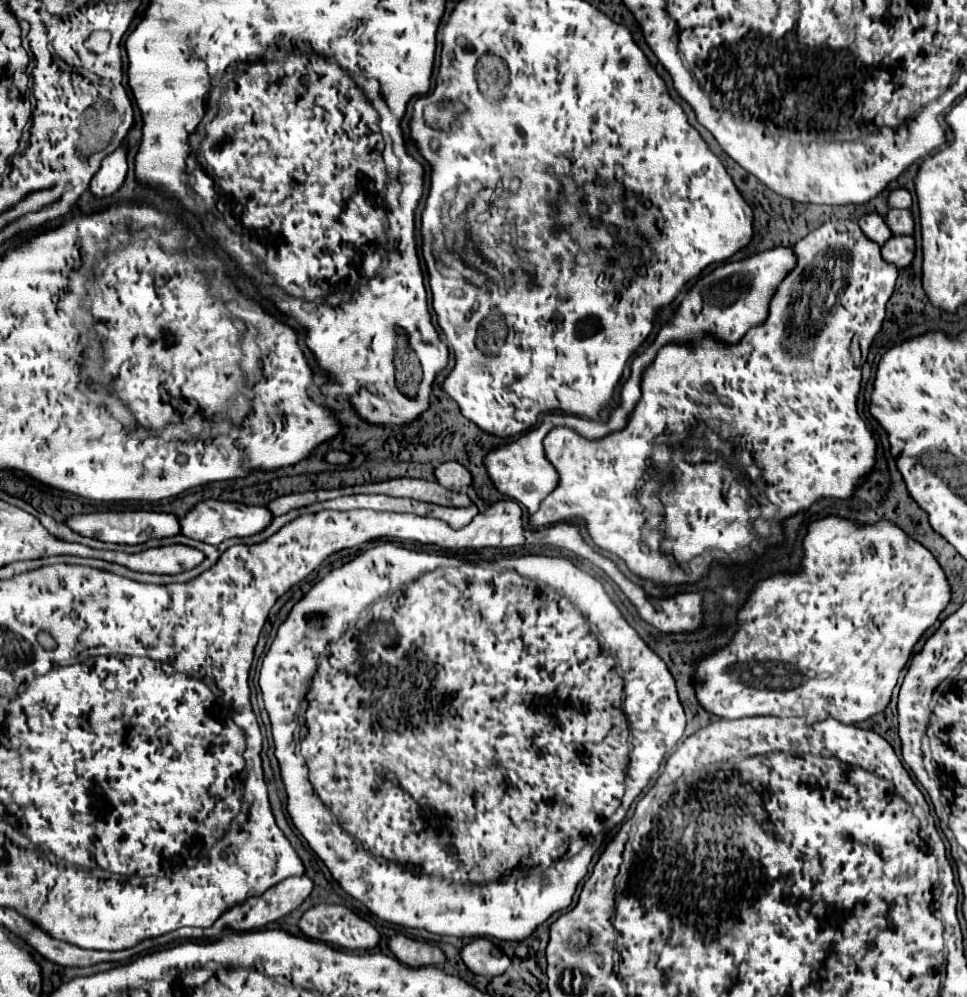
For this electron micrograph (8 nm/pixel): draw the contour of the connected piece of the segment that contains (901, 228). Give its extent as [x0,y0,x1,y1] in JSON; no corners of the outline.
[884,209,914,235]

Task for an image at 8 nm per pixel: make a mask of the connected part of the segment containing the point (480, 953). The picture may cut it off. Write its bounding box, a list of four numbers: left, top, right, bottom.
[462,939,510,977]

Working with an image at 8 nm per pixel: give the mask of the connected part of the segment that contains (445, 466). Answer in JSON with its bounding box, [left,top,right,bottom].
[434,461,472,491]

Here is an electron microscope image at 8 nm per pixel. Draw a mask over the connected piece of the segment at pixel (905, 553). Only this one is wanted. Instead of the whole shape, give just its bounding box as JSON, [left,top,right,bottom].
[696,517,950,725]

